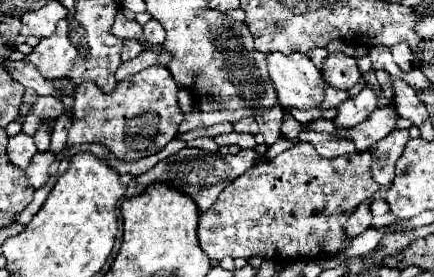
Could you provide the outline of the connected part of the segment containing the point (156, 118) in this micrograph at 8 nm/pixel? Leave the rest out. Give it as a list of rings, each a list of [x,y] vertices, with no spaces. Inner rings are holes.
[[[160,65],[148,67],[140,73],[124,79],[122,83],[116,85],[114,93],[110,93],[110,95],[104,95],[92,83],[80,83],[80,87],[76,87],[76,97],[74,97],[74,121],[68,131],[68,147],[80,145],[80,143],[100,143],[100,145],[108,147],[116,155],[116,159],[122,159],[128,163],[162,151],[176,137],[178,125],[184,121],[184,113],[178,107],[176,91],[178,91],[178,87],[176,87],[172,75],[168,73],[166,67],[160,67]]]

